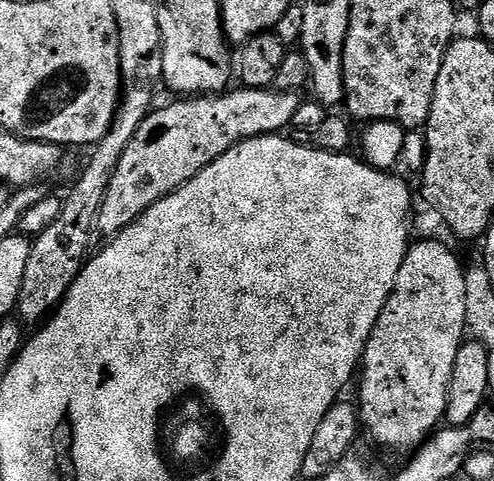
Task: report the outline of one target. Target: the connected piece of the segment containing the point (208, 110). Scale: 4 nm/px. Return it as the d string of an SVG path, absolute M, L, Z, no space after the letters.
M236 86L233 92L224 92L221 96L204 94L201 100L180 100L177 104L168 104L165 108L157 107L138 126L138 134L130 138L130 146L126 146L126 154L122 154L122 162L118 162L118 170L114 170L114 178L110 178L110 186L106 190L106 198L102 202L102 210L96 219L95 231L111 238L118 235L126 226L130 226L152 204L166 198L179 190L183 184L193 180L206 166L210 166L222 154L226 154L236 144L244 140L253 140L259 136L270 136L283 133L284 127L296 116L300 108L300 96L295 92L278 92L272 88L246 88Z

